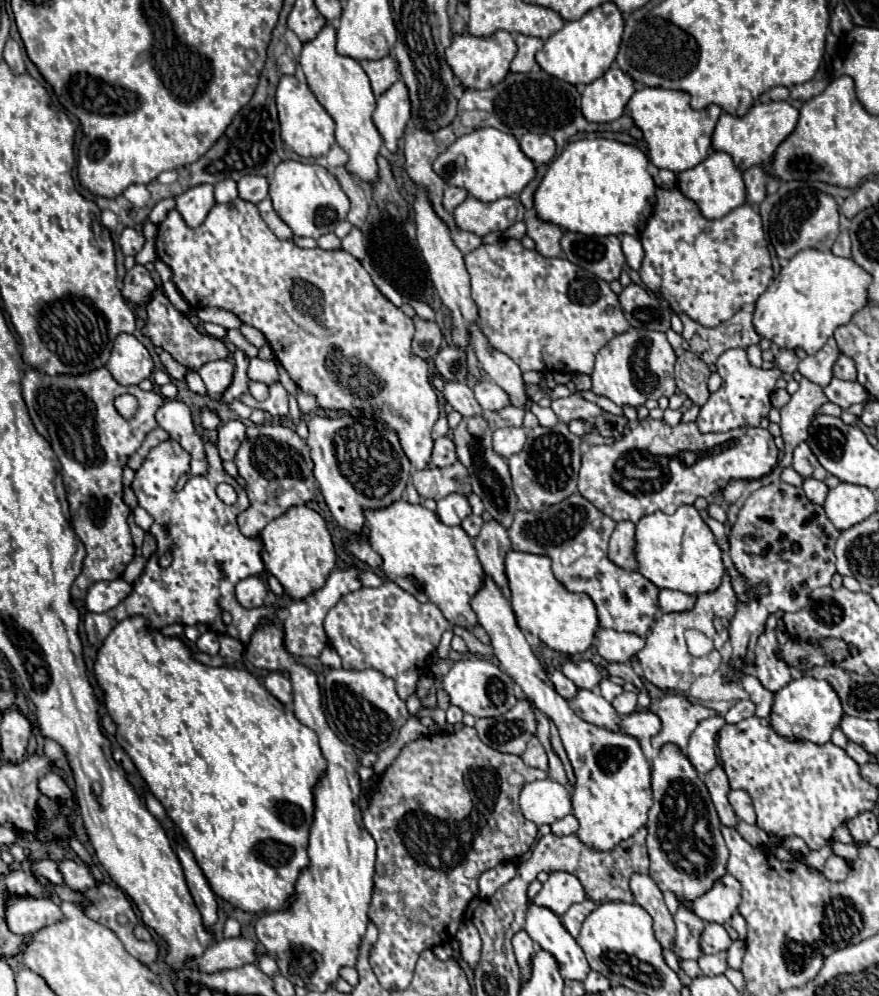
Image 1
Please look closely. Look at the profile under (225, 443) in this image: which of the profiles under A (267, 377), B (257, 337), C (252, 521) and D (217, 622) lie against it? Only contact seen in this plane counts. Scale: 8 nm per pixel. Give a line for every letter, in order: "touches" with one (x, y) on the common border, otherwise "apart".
A: apart
B: apart
C: touches (240, 443)
D: touches (218, 452)

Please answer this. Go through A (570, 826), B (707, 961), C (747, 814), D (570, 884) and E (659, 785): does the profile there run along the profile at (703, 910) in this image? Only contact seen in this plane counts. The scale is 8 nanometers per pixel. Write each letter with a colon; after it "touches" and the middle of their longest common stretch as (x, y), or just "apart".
A: apart
B: apart
C: apart
D: apart
E: touches (701, 896)

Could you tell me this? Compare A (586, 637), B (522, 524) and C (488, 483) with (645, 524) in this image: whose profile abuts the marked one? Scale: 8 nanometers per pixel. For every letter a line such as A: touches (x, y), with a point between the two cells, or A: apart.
A: apart
B: touches (649, 580)
C: apart

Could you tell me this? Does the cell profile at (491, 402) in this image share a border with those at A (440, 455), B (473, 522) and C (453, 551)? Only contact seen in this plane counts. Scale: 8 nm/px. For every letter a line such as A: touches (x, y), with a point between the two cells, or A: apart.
A: apart
B: apart
C: apart

